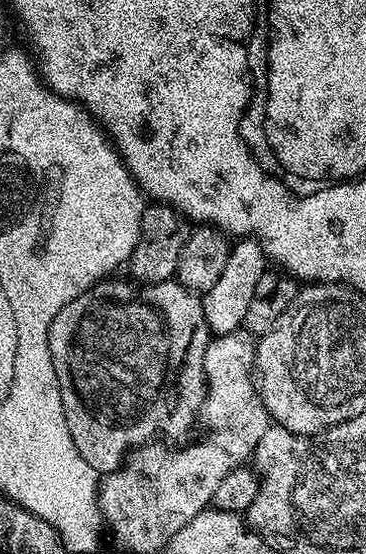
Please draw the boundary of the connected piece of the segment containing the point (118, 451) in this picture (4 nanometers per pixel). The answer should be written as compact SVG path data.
M111 276L106 280L100 280L81 296L77 296L53 320L49 328L49 352L57 372L57 384L61 392L61 404L63 405L63 419L69 424L69 436L71 442L77 444L77 452L81 452L81 457L87 461L89 468L96 470L100 476L112 474L120 469L121 463L128 457L132 448L146 446L156 438L166 440L171 444L179 444L190 432L194 422L199 418L202 411L204 396L207 395L207 378L204 376L205 350L211 339L208 322L205 320L202 297L178 282L178 280L168 280L144 285L139 290L131 290L130 281L122 282L121 279Z

